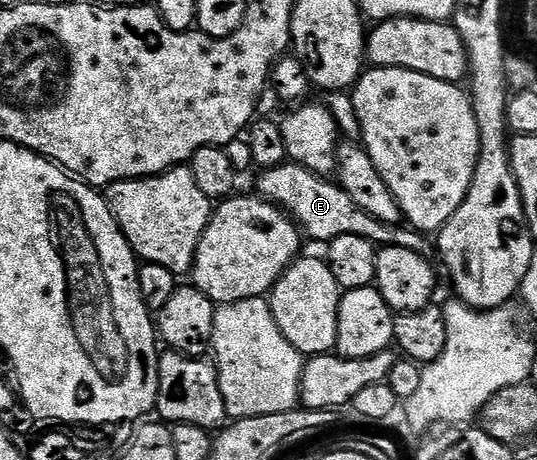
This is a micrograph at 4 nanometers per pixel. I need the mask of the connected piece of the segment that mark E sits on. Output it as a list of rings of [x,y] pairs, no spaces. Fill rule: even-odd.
[[[297,164],[277,166],[261,171],[257,176],[257,193],[266,201],[282,207],[294,219],[307,239],[315,238],[322,244],[329,244],[336,236],[364,236],[379,247],[399,246],[412,248],[412,252],[417,254],[427,253],[425,233],[406,224],[389,226],[368,216],[368,212],[364,212],[364,208],[360,208],[360,204],[356,204],[356,200],[352,200],[352,196],[348,196],[348,192],[344,192],[337,181],[329,177],[313,174],[308,168]]]

